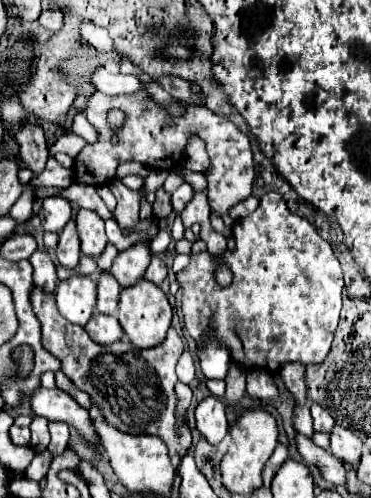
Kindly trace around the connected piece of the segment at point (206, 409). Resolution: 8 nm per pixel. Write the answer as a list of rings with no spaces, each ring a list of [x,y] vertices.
[[[206,397],[196,407],[196,429],[206,437],[208,443],[218,445],[228,433],[228,421],[224,403],[218,397]]]

